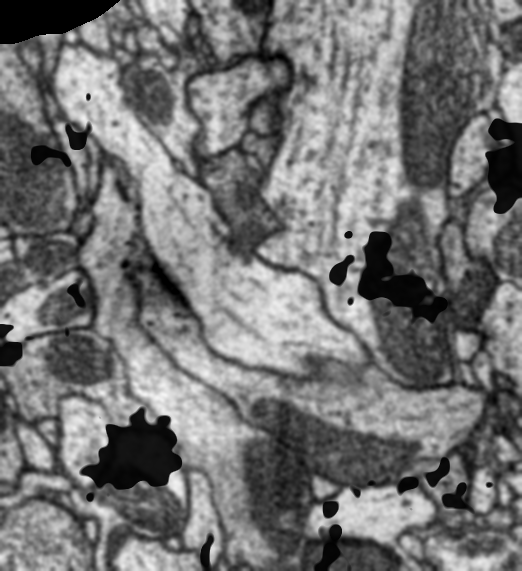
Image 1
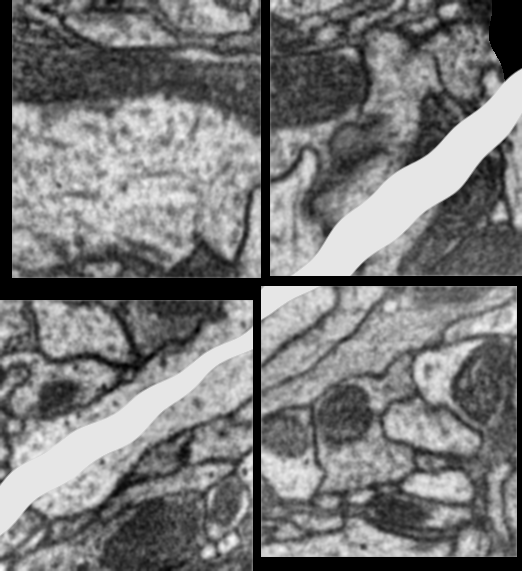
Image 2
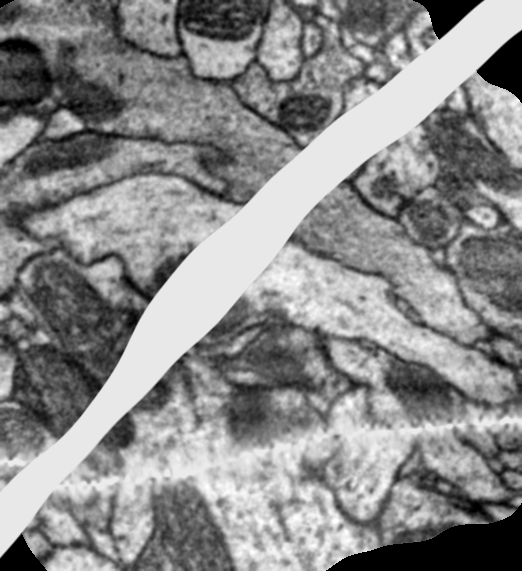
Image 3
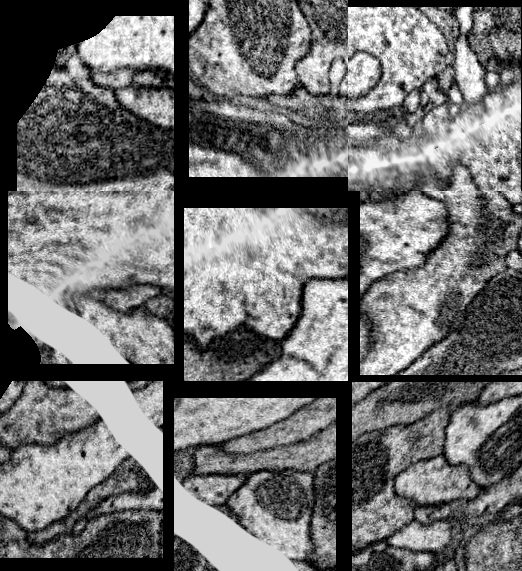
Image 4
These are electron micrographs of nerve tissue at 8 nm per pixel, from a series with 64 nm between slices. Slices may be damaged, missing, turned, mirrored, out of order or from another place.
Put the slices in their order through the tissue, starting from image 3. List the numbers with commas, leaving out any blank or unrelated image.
3, 1, 2, 4

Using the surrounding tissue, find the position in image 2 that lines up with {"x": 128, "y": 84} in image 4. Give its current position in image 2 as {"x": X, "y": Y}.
{"x": 77, "y": 16}

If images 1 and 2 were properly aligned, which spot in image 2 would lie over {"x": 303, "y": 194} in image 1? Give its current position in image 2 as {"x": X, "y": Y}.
{"x": 172, "y": 203}

